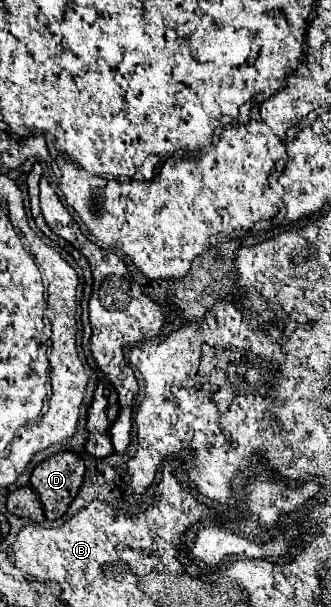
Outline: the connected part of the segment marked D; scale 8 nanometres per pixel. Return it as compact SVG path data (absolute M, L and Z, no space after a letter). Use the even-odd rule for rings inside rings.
M54 455L42 461L30 475L30 487L40 497L48 521L60 519L76 497L84 477L80 455Z

